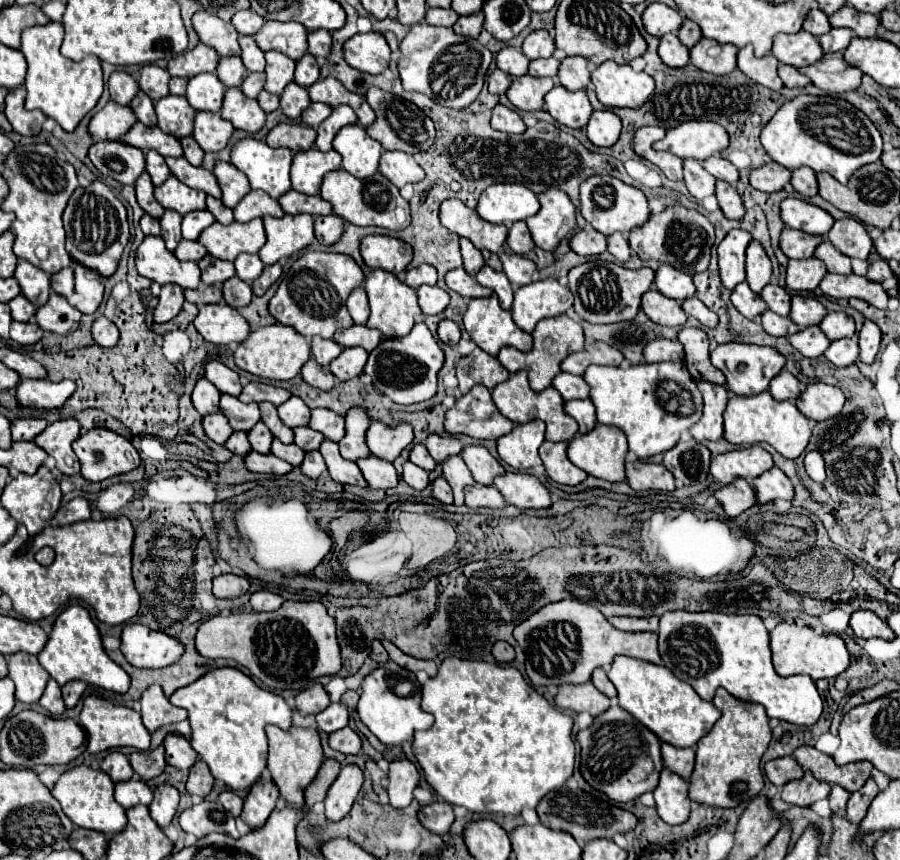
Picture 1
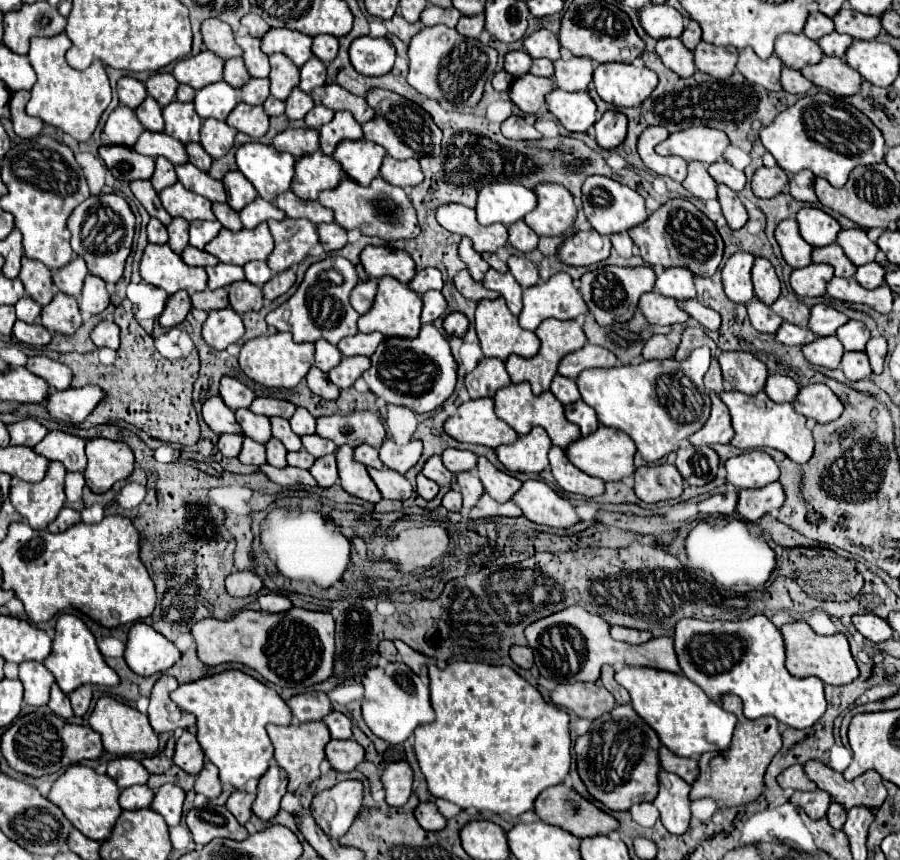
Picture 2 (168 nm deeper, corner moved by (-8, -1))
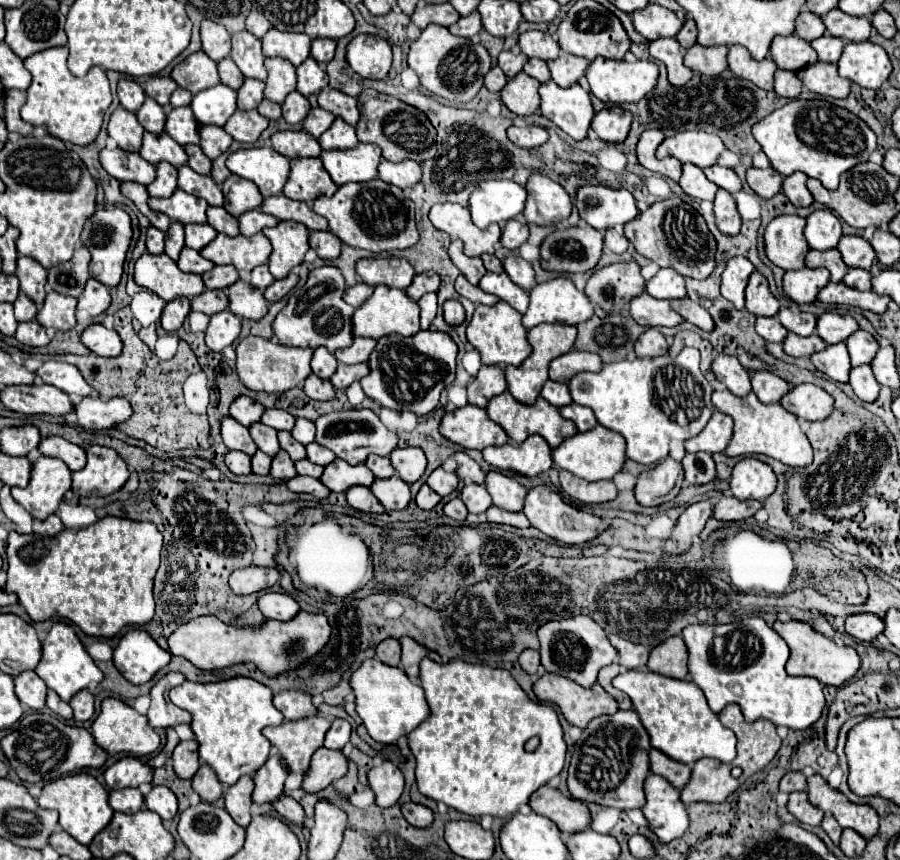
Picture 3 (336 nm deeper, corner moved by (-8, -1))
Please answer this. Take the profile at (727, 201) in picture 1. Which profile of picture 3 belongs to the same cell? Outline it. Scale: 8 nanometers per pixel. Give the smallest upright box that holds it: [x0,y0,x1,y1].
[715,190,741,234]

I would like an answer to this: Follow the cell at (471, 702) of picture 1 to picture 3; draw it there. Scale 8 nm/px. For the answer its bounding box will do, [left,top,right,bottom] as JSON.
[409,658,567,816]

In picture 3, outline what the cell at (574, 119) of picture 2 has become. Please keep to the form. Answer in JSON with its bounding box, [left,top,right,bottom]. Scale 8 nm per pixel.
[541,80,595,140]

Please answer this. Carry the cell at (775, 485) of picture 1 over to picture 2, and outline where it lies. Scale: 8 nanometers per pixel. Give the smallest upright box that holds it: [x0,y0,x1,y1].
[737,482,785,520]

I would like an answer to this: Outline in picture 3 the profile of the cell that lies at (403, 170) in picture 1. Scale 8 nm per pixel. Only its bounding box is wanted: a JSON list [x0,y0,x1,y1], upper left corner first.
[379,160,421,188]

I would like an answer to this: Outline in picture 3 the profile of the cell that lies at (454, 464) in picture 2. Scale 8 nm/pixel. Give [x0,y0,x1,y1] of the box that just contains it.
[453,452,485,484]

